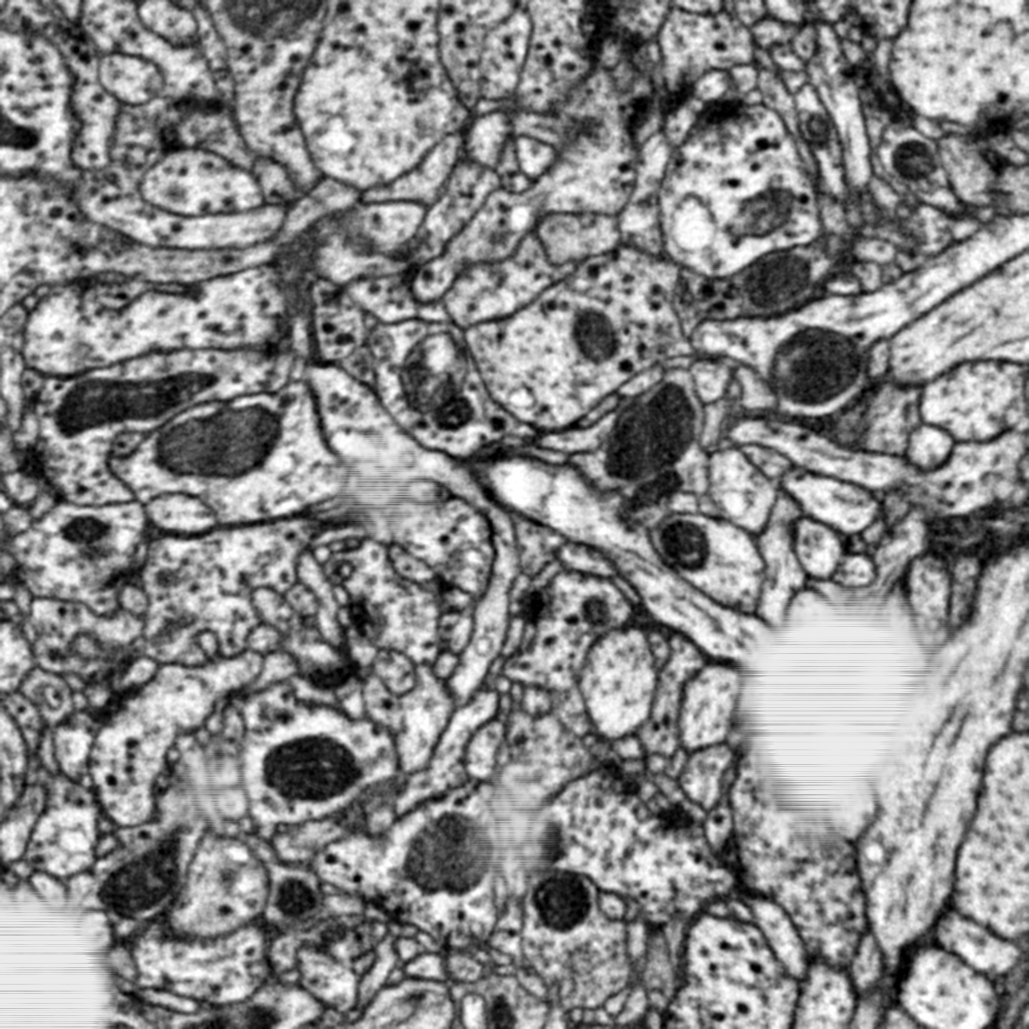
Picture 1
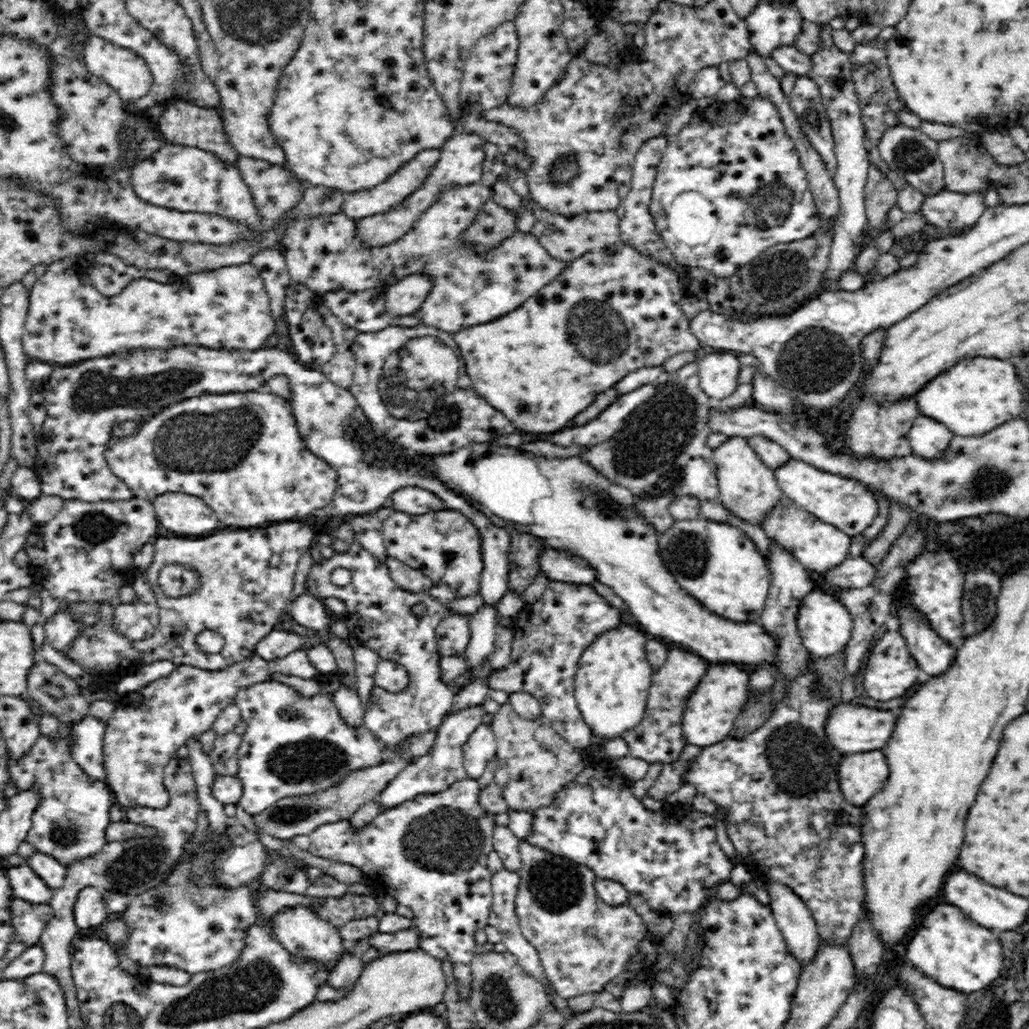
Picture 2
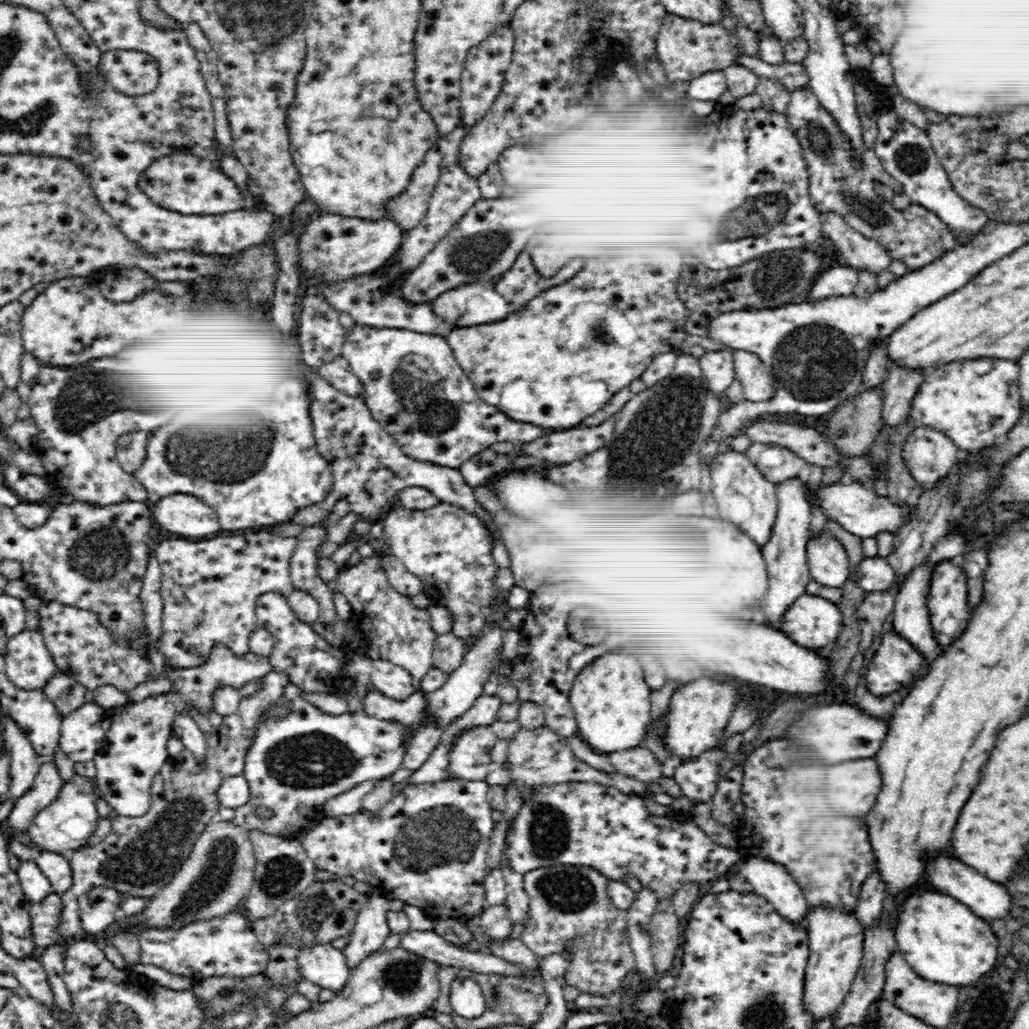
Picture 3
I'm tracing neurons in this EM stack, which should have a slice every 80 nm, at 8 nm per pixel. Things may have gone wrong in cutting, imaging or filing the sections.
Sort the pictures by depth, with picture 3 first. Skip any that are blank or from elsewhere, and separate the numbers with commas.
3, 1, 2

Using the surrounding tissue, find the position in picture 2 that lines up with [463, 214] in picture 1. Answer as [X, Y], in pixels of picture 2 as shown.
[447, 226]

